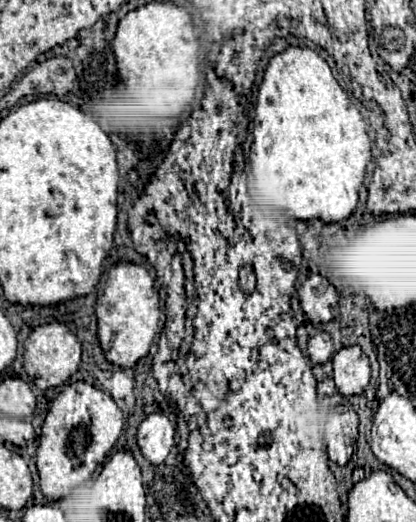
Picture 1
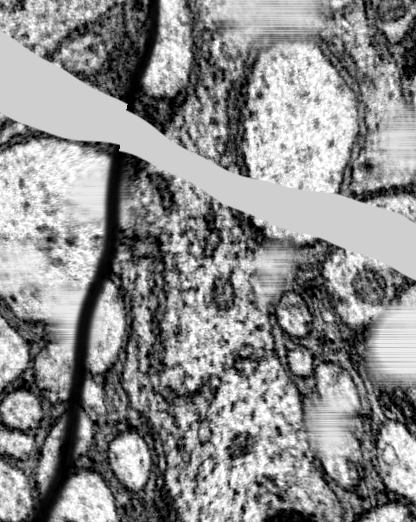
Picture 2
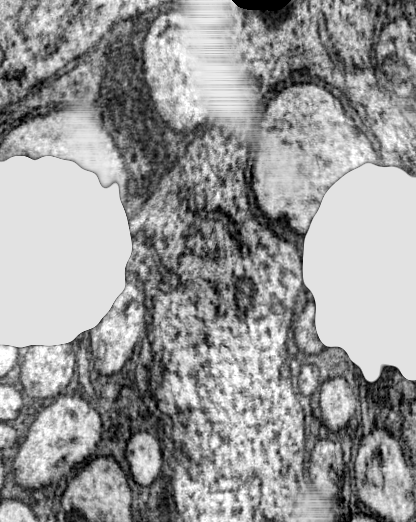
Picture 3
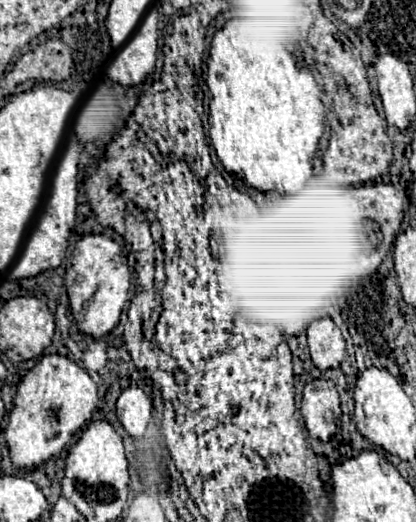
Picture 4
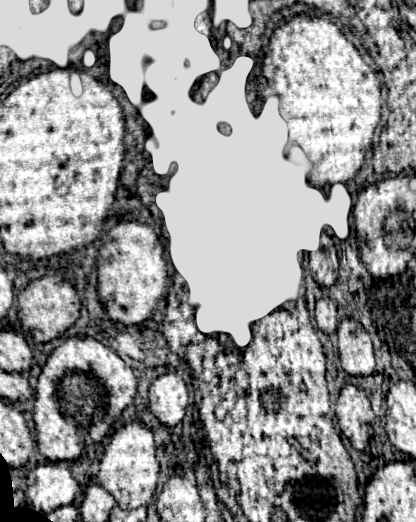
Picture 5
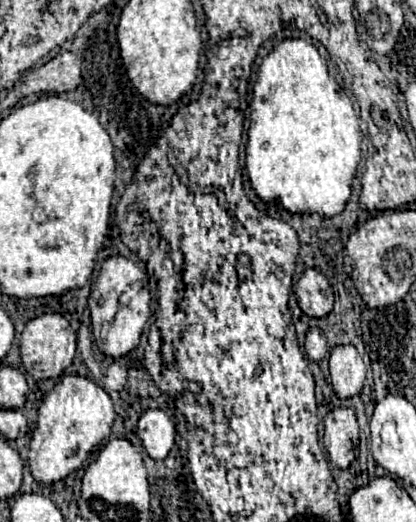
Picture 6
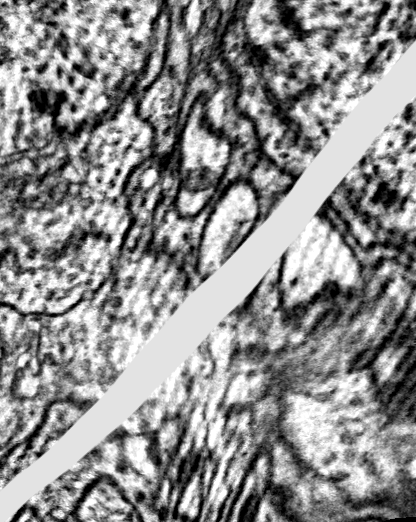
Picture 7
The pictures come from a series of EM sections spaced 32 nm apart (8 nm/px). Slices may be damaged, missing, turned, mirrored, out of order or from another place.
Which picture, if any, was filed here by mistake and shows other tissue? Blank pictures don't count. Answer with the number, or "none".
7

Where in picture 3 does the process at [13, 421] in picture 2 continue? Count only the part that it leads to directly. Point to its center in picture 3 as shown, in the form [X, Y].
[3, 402]

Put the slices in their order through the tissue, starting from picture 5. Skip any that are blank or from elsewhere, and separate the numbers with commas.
5, 2, 1, 4, 6, 3

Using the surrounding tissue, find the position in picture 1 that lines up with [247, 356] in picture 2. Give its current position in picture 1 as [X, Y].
[270, 347]

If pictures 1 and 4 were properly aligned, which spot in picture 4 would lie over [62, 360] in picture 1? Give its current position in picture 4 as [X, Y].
[35, 332]

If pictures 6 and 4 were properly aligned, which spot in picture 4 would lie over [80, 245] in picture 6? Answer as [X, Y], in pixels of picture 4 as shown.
[50, 226]

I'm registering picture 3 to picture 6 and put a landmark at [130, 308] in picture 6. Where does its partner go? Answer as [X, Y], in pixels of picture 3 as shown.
[126, 324]

